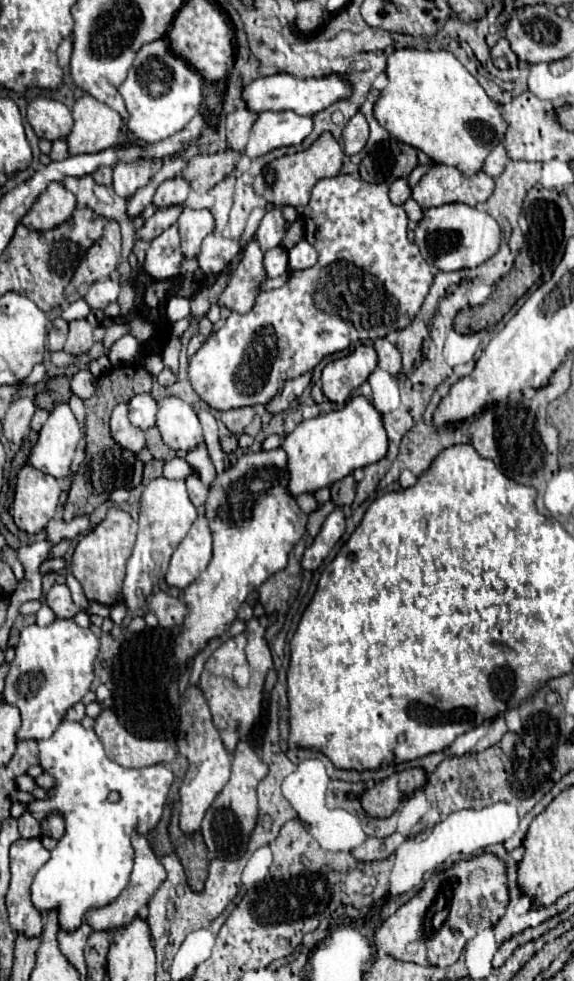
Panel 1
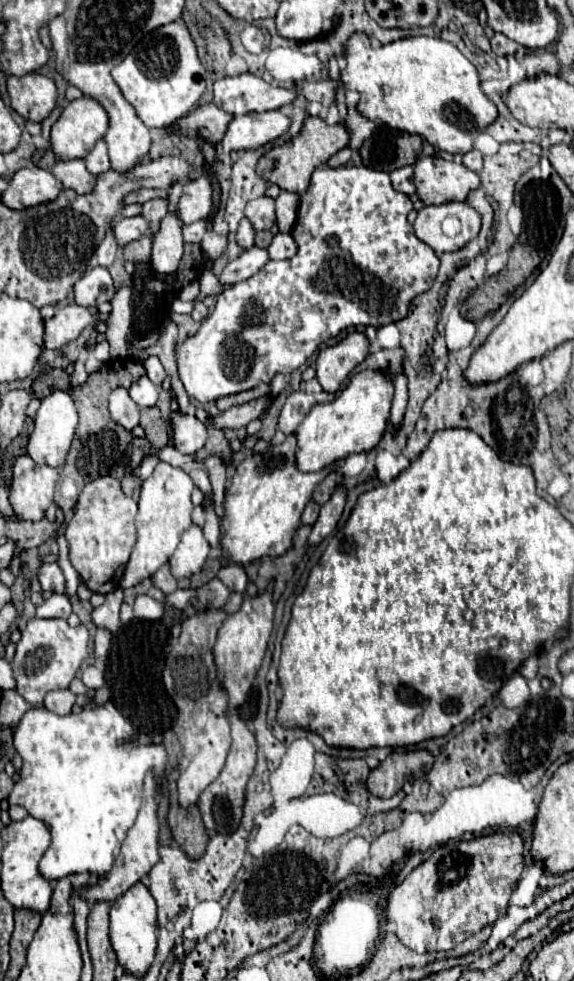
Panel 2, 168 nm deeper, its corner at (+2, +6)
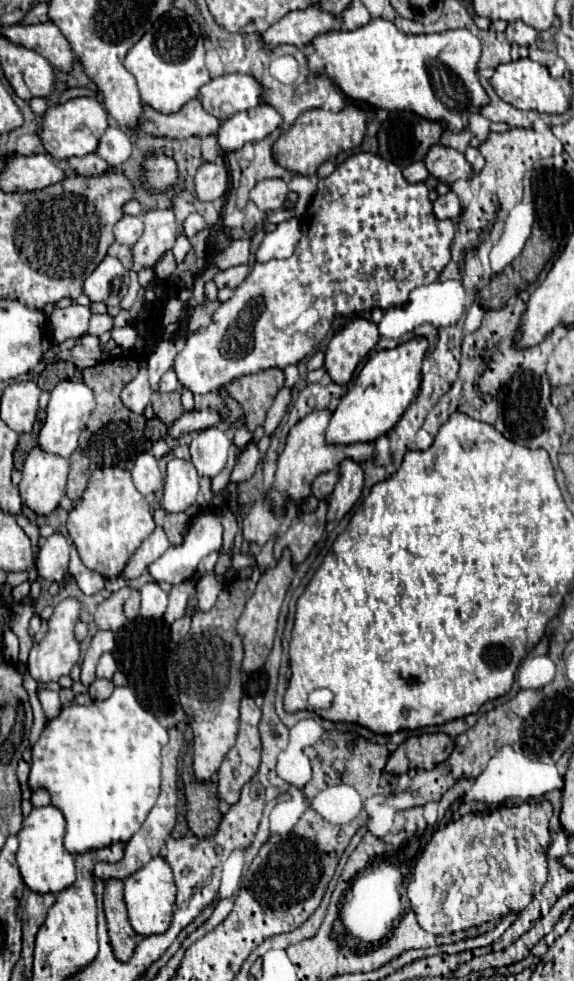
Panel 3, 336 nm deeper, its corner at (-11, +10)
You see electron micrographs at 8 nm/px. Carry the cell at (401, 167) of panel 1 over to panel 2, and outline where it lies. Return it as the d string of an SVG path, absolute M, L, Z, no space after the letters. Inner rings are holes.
M381 125L369 139L365 139L359 153L363 157L363 165L391 173L393 169L413 165L421 149L423 139L419 135L403 133L399 129Z

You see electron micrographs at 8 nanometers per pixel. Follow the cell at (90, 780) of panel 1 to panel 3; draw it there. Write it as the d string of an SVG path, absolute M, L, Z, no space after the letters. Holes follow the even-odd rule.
M116 687L106 701L90 705L64 705L60 713L46 719L40 739L32 749L28 789L46 789L66 819L64 847L72 855L104 849L112 843L126 843L144 823L146 813L156 803L160 791L160 751L168 743L168 731L146 711L130 687Z

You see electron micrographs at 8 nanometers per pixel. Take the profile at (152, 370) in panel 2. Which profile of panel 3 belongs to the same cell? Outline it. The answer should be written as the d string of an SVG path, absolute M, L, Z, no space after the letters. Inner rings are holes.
M168 369L168 373L164 373L162 381L160 381L160 391L176 391L178 389L178 377L174 369Z

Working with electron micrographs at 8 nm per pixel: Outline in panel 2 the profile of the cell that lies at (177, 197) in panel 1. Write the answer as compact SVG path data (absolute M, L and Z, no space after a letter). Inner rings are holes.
M151 199L151 201L147 201L143 205L141 215L147 219L147 223L149 223L149 235L153 237L157 233L157 229L159 229L161 219L167 215L167 203L159 201L159 199Z

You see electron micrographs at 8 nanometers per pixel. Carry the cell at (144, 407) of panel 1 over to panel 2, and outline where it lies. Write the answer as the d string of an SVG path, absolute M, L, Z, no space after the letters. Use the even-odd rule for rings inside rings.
M143 375L139 381L135 381L129 389L131 399L139 405L139 407L153 407L157 403L157 387L149 381L147 375Z

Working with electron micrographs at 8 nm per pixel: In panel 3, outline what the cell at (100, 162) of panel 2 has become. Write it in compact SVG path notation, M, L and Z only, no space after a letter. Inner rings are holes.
M110 125L100 139L96 155L100 155L110 167L120 167L124 161L128 161L130 151L132 151L130 135L120 131L116 125Z

